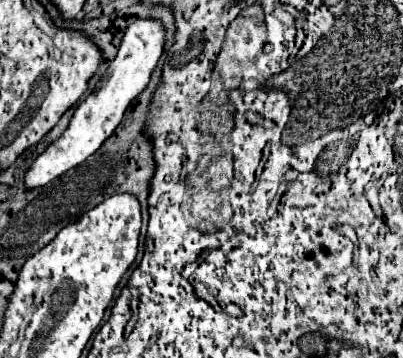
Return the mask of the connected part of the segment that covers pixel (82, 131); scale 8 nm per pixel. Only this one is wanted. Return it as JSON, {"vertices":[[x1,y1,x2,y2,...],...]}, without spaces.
{"vertices":[[134,19,128,25,122,45,118,49,118,55,110,61,108,69,96,83,92,95,78,103,64,133,54,143,50,143,48,149,44,153,40,153,28,167,28,171,24,175,24,187,28,191,48,185,52,179,56,179,56,177,64,175,68,169,84,163,90,155,94,155,100,149,100,145,120,125,126,107,138,97,138,93,142,93,146,89,150,75,162,55,162,49,164,49,164,27,160,21]]}

